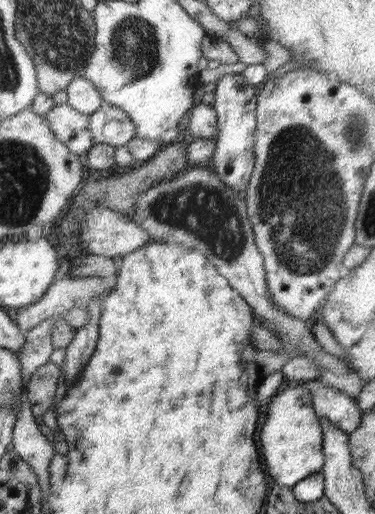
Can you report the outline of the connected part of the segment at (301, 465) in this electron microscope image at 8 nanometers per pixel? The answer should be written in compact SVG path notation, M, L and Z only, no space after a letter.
M293 383L272 396L260 430L260 450L264 454L268 474L280 486L293 487L303 478L321 471L325 461L322 427L313 409L309 390L302 384Z

